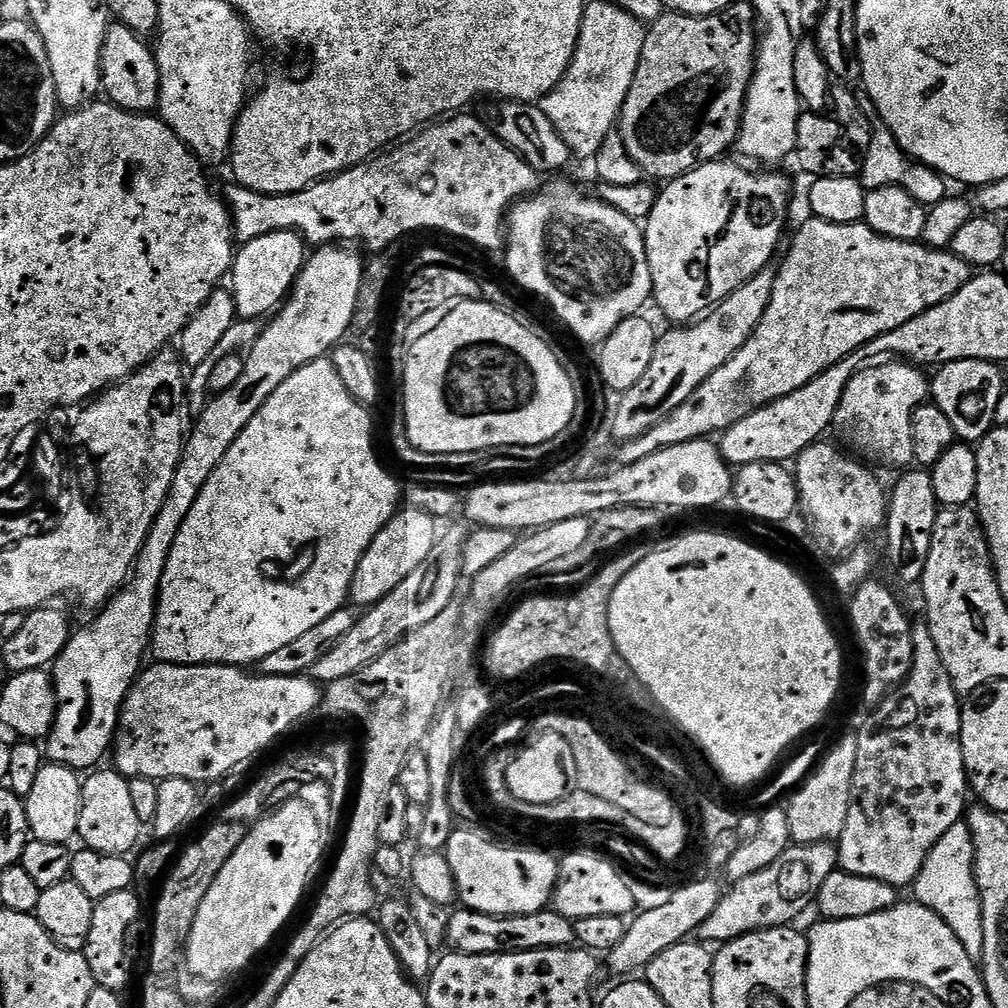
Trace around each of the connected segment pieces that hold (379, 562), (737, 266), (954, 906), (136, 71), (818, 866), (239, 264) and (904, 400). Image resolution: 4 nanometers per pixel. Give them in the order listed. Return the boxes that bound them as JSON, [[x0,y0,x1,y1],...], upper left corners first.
[[348,506,436,606],[642,158,788,326],[914,823,984,962],[100,23,160,113],[699,843,838,946],[230,232,306,320],[834,362,930,469]]

